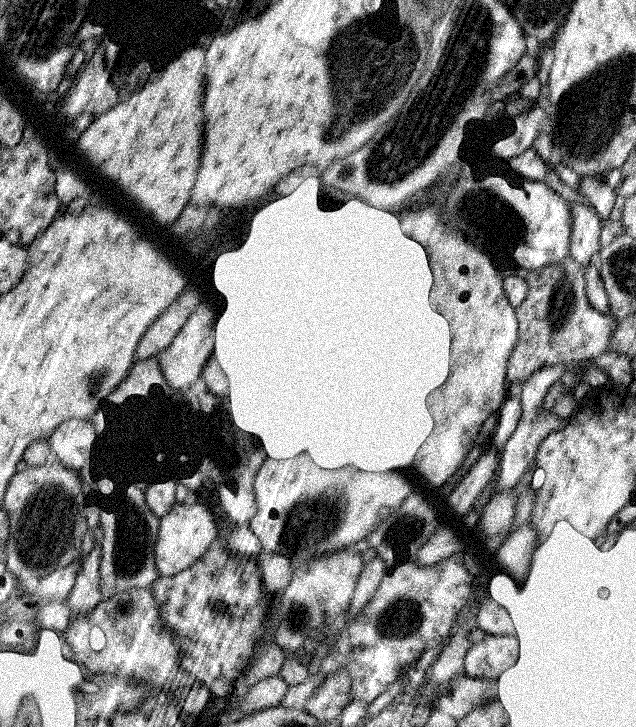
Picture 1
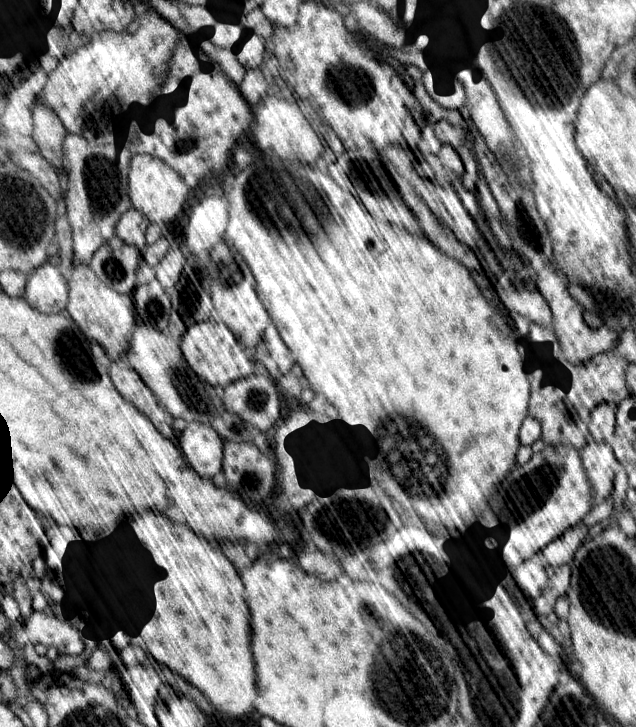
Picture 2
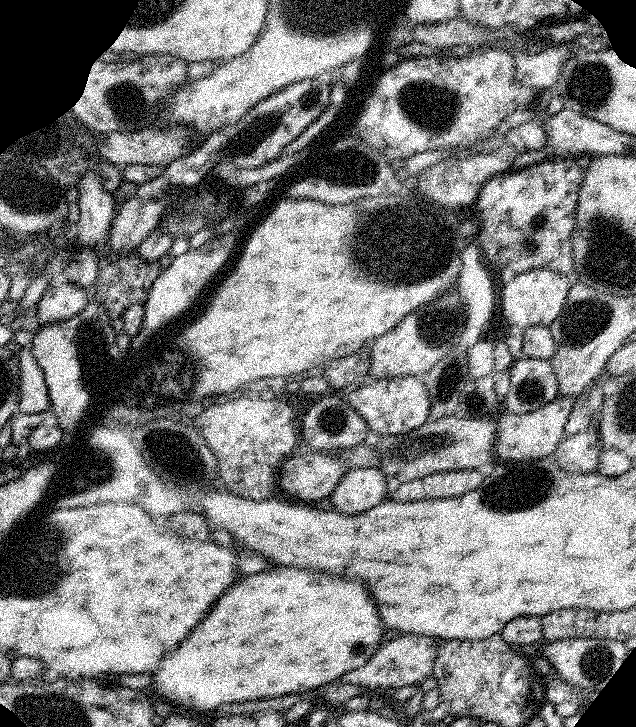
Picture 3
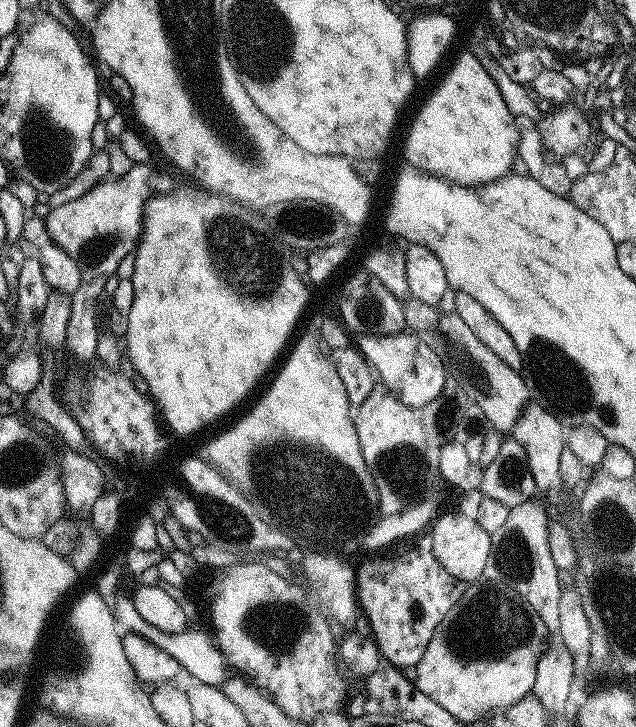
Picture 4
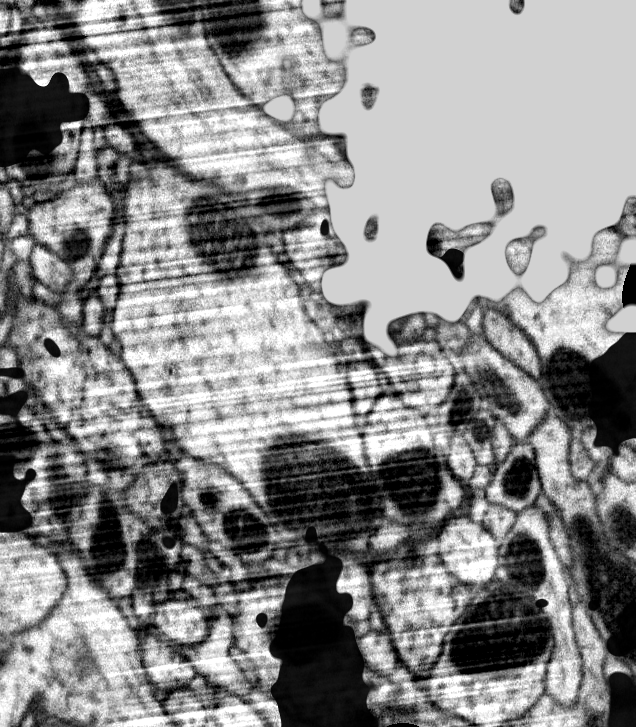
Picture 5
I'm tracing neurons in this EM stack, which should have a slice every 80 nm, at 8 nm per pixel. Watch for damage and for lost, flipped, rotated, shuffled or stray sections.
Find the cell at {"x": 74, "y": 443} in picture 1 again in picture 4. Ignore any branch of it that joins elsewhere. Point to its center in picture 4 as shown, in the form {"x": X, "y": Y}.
{"x": 586, "y": 445}

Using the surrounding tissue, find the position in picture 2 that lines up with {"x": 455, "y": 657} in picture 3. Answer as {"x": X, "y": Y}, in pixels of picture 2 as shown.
{"x": 30, "y": 532}

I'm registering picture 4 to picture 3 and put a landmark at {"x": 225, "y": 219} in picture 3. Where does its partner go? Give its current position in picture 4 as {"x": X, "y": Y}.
{"x": 160, "y": 438}

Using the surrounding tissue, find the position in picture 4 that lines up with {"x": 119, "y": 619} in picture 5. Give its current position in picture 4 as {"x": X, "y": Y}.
{"x": 95, "y": 603}

